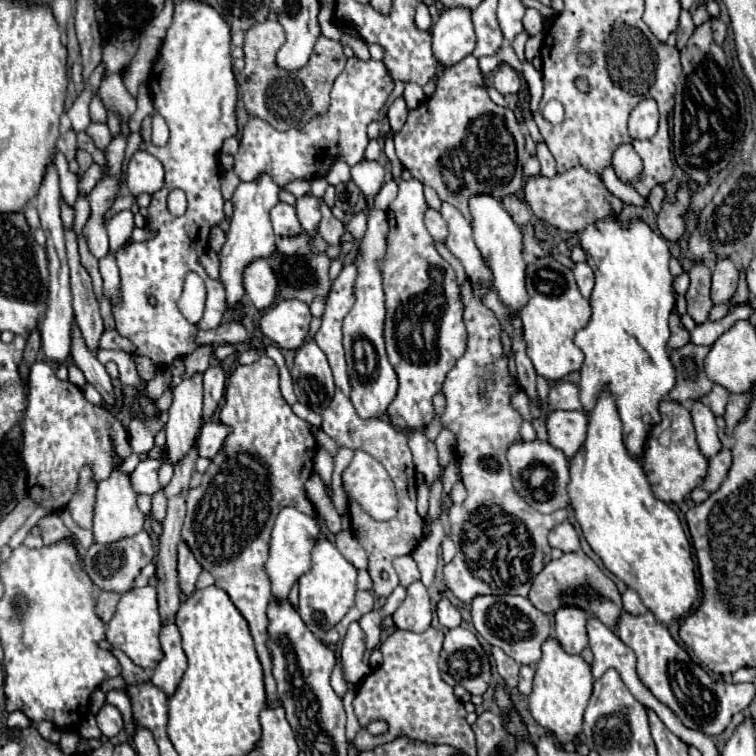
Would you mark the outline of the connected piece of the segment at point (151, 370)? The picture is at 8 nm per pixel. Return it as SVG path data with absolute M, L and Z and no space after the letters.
M132 355L137 370L144 380L151 380L157 373L157 368L153 362L144 356Z

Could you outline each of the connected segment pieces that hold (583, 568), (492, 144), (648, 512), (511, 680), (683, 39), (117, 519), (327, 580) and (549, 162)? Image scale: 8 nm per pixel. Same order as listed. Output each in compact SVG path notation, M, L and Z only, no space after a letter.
M570 552L558 560L550 560L534 578L528 600L544 614L552 614L560 606L574 604L584 608L588 614L596 614L606 626L616 626L622 612L622 600L616 584L584 552Z
M472 54L466 56L456 66L444 70L444 74L436 76L436 90L426 98L418 108L408 110L408 118L394 134L396 156L408 168L408 172L420 180L422 184L434 188L442 202L452 204L470 220L468 198L474 192L490 192L496 198L504 198L506 194L514 194L522 188L522 164L526 158L524 152L524 134L514 116L514 112L506 106L496 106L488 96L488 88L484 82L484 74L478 66L478 58Z
M604 388L596 400L596 406L588 412L588 432L586 440L578 448L578 452L568 460L570 466L570 482L568 496L574 508L576 520L588 540L590 548L602 558L604 566L618 576L628 588L634 588L644 602L644 606L654 612L658 622L668 624L672 620L680 620L686 616L700 598L692 546L684 534L678 514L664 502L660 502L650 488L650 482L642 470L638 458L634 458L622 442L622 422L616 410L616 402L612 392Z
M492 648L492 656L496 660L496 668L498 668L498 674L502 676L502 680L506 682L508 688L516 688L518 684L518 662L512 660L508 654L504 654L502 650L498 648Z
M682 10L682 14L680 14L680 24L678 24L678 38L676 38L676 48L678 48L678 50L682 50L682 48L686 46L690 34L694 32L694 28L696 28L696 26L694 26L690 14L688 14L686 10Z
M114 468L114 472L110 474L108 480L98 482L96 506L94 506L94 526L92 526L94 542L112 544L122 538L138 534L142 530L142 526L144 526L144 514L136 506L136 492L130 486L130 478L120 474L118 468Z
M320 538L312 550L312 568L300 578L300 616L306 626L316 634L322 636L334 624L338 624L344 614L352 608L356 594L356 568L336 550L336 546Z
M538 142L536 144L536 158L538 158L538 162L540 162L540 168L542 168L542 176L548 176L548 178L552 178L552 176L556 176L556 164L554 164L554 158L552 158L552 154L550 154L550 150L548 150L548 146L544 144L544 142Z

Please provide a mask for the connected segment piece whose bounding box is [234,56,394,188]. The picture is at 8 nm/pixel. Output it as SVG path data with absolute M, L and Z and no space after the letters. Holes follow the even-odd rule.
M356 56L348 58L346 68L336 78L334 88L330 92L332 98L330 110L324 116L310 120L310 124L306 124L302 130L292 128L286 132L278 132L270 128L270 124L266 124L264 120L258 118L248 120L248 124L242 130L240 148L234 156L234 172L244 182L254 180L254 176L260 176L262 172L270 172L272 180L282 188L290 180L296 180L298 176L312 178L326 174L332 162L340 156L350 166L358 164L368 144L366 128L372 120L380 118L380 110L384 108L392 88L394 88L392 78L382 62L376 60L362 62ZM310 158L318 158L316 162L320 164L320 170L314 170L314 174L310 174Z

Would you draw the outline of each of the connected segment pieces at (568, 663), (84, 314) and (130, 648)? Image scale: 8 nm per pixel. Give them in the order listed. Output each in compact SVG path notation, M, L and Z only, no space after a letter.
M548 638L542 644L542 658L536 664L534 688L530 694L530 712L534 720L548 728L560 744L572 742L576 734L582 732L582 716L592 694L592 674L590 666L580 654L568 654L556 638Z
M60 200L62 210L62 224L64 224L64 238L66 238L66 254L68 254L68 266L70 266L70 288L74 296L74 314L76 322L82 330L82 336L88 344L88 348L96 354L98 340L104 332L104 324L98 312L98 302L92 286L92 278L86 272L86 268L80 264L78 254L78 236L74 232L74 208Z
M144 586L144 588L132 588L132 590L124 592L120 596L120 602L118 602L114 618L108 624L106 640L114 648L122 650L136 666L140 666L144 670L154 670L156 664L162 658L158 634L160 634L160 616L158 616L156 588L154 586Z

